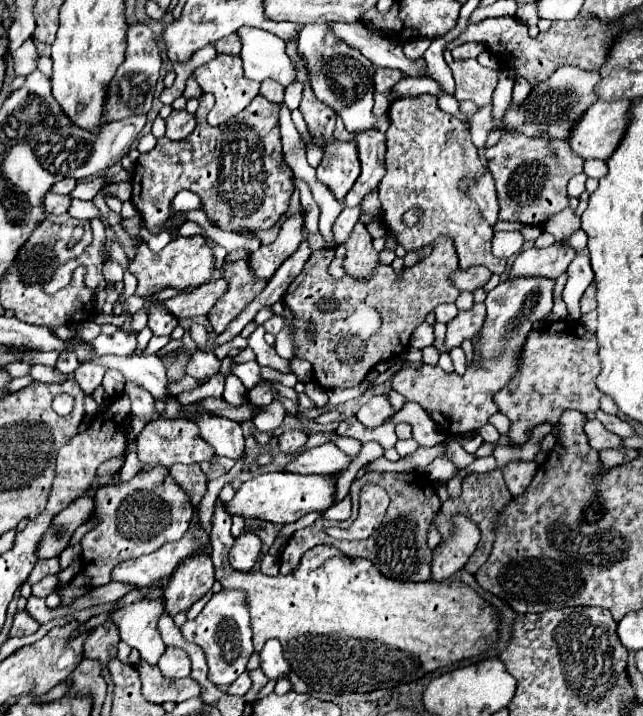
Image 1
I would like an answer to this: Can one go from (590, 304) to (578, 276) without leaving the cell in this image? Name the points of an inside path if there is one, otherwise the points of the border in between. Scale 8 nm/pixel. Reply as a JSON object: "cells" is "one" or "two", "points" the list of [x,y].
{"cells":"two","points":[[582,314],[580,309],[581,298],[583,297],[585,290],[587,290],[587,288],[594,281]]}

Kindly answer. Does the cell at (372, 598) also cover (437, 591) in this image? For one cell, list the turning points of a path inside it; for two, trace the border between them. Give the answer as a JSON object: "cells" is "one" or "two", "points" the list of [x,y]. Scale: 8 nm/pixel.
{"cells":"one","points":[[404,600]]}

